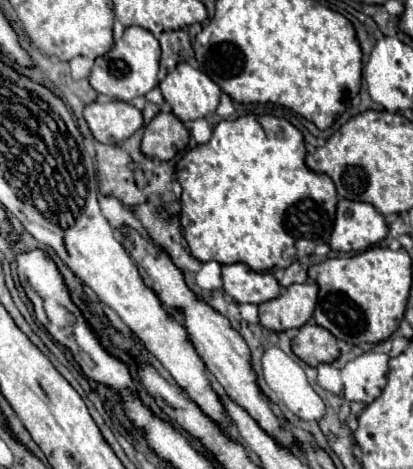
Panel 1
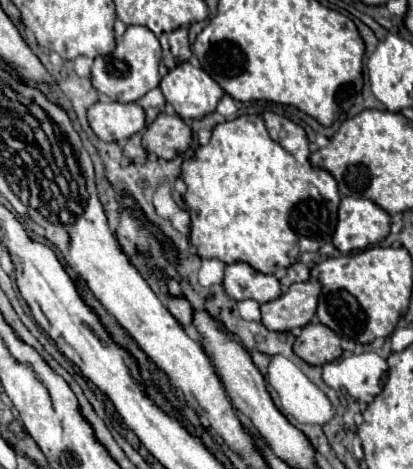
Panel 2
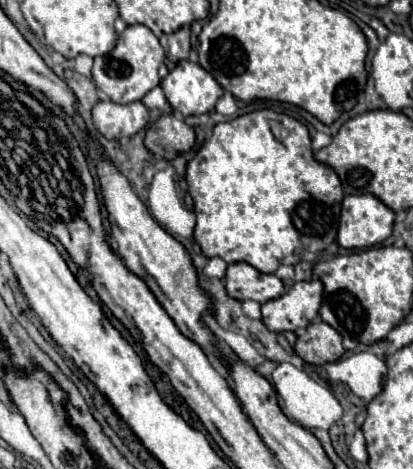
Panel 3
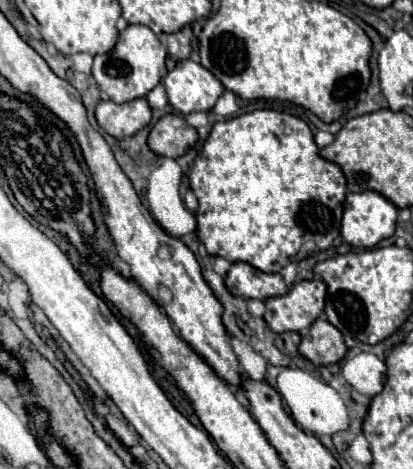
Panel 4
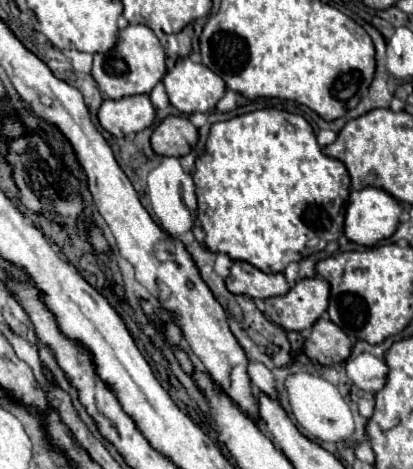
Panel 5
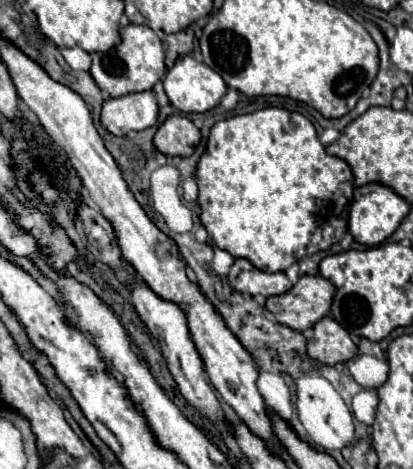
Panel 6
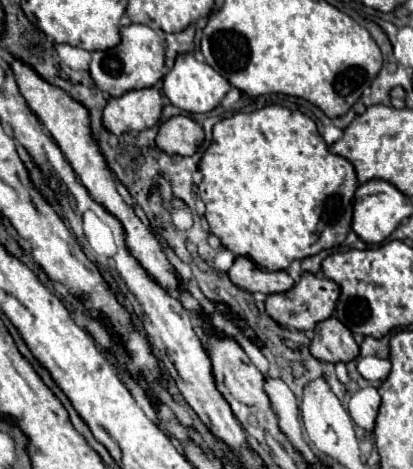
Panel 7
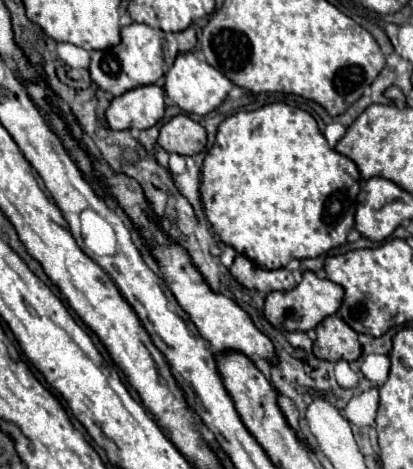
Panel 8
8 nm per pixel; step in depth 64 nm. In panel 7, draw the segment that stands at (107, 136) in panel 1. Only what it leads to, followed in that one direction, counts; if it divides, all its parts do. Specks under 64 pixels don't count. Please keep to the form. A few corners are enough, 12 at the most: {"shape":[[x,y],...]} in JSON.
{"shape":[[156,88],[110,98],[104,128],[116,136],[152,128],[162,114]]}

